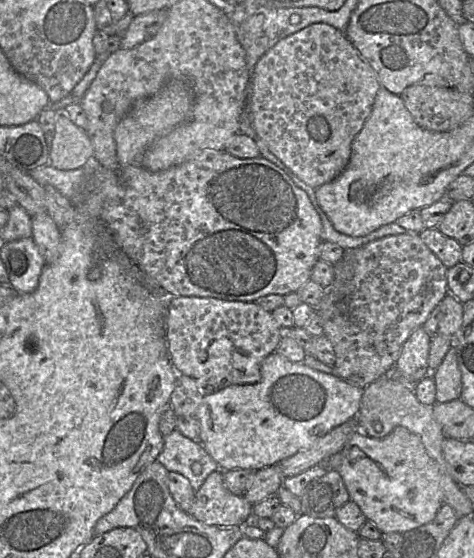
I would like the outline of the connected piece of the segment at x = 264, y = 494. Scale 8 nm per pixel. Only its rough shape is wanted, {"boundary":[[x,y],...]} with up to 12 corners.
{"boundary":[[278,463],[255,471],[243,497],[252,505],[283,487]]}

